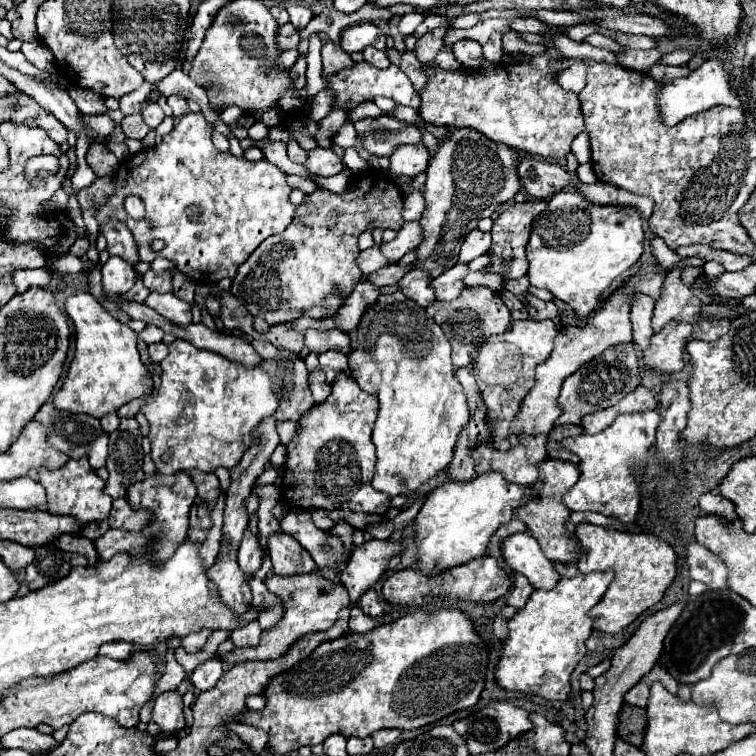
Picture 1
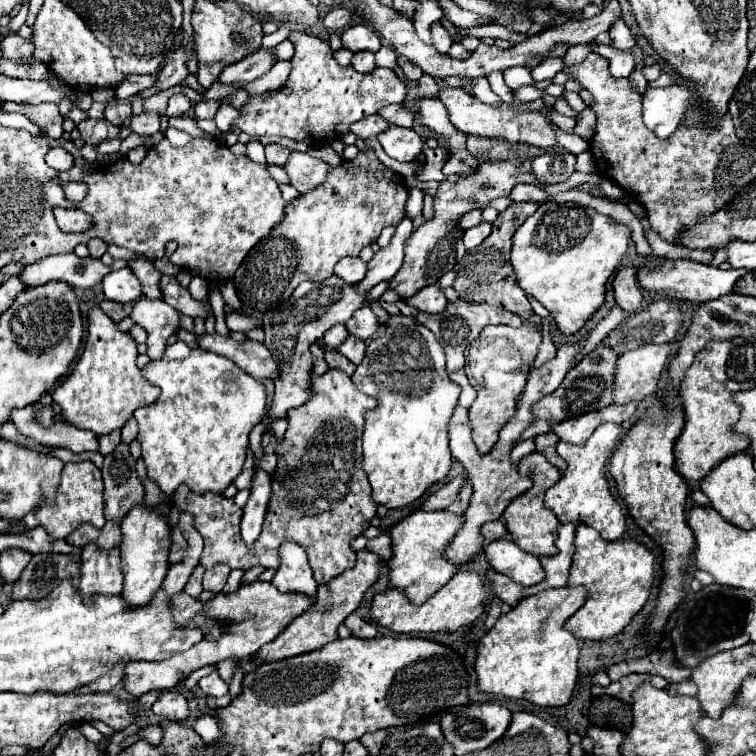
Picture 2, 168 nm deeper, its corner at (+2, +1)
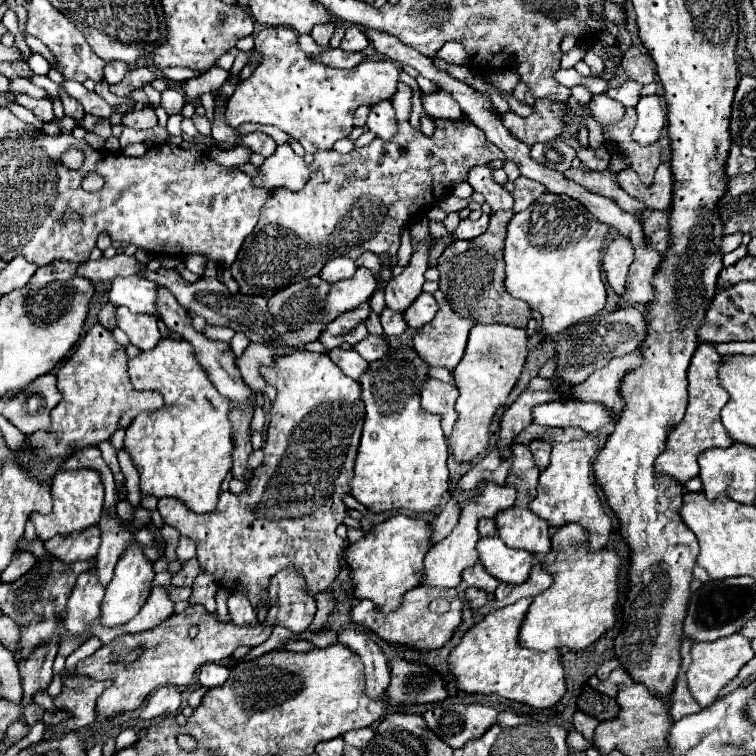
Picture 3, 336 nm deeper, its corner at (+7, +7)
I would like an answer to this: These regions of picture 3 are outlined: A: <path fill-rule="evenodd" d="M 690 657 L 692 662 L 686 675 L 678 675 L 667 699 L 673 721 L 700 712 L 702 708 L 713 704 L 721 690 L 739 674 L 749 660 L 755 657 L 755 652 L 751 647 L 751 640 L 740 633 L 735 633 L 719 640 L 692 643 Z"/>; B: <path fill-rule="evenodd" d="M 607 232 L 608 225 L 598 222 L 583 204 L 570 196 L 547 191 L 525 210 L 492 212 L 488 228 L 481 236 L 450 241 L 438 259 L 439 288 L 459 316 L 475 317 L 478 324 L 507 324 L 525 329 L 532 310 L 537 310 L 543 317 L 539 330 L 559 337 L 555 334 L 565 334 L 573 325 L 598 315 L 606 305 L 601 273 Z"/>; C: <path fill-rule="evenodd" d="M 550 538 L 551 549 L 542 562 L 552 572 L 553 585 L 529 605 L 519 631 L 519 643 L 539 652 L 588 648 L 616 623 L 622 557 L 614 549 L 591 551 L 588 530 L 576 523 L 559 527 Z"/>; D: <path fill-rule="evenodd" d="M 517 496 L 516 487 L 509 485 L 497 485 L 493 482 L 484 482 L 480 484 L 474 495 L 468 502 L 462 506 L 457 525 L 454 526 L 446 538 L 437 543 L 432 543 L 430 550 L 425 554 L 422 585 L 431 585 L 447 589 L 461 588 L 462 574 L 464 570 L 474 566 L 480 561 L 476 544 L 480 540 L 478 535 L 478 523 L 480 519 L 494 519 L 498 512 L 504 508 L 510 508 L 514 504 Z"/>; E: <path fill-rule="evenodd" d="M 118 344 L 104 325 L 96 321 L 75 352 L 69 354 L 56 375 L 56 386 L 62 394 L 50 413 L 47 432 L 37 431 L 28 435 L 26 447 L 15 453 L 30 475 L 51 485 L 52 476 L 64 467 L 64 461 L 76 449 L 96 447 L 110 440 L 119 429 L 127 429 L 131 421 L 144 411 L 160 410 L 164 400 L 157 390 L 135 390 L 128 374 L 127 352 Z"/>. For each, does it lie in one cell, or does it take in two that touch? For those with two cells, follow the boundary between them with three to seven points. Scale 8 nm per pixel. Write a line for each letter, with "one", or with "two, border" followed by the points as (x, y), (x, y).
A: two, border (685, 676), (690, 694), (702, 707)
B: two, border (516, 213), (505, 228), (502, 249), (503, 283), (511, 295), (522, 299), (532, 309)
C: one
D: one
E: one

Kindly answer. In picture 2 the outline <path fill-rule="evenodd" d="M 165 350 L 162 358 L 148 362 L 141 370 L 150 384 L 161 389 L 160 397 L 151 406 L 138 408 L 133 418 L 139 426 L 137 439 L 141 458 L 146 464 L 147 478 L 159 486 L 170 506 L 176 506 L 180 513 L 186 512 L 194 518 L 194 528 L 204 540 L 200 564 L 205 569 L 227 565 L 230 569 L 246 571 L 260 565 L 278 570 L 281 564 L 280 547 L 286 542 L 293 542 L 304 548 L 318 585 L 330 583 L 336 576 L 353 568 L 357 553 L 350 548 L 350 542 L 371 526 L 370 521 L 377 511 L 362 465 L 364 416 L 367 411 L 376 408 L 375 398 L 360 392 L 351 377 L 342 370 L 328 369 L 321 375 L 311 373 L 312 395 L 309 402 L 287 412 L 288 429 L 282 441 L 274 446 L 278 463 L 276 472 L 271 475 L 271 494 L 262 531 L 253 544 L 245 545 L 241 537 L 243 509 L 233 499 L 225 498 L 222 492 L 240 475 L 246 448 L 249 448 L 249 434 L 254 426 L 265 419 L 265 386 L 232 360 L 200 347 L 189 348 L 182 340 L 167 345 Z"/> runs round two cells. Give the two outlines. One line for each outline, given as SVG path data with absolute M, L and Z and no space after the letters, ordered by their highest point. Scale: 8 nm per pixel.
M182 340L167 345L165 350L162 358L148 362L141 370L150 384L161 389L160 397L156 403L138 408L133 414L139 426L137 439L147 478L155 482L167 498L182 484L198 494L222 494L242 471L252 428L265 419L265 386L232 360L200 347L189 348Z
M328 369L324 374L311 373L312 395L309 402L287 412L288 429L282 441L275 443L274 454L278 459L276 472L271 475L271 494L263 528L258 539L251 545L245 545L241 537L241 518L243 509L236 505L233 499L225 498L223 494L192 492L182 484L168 498L170 506L176 506L181 512L191 514L194 518L194 528L204 540L203 554L200 564L205 569L217 565L227 565L230 569L246 571L254 566L263 566L278 570L281 564L280 547L286 542L296 543L304 548L313 576L318 585L330 583L355 565L357 553L352 550L351 543L369 528L370 521L375 517L377 504L373 500L372 489L368 477L363 470L362 438L365 423L365 413L376 408L375 398L360 392L351 377L337 369Z

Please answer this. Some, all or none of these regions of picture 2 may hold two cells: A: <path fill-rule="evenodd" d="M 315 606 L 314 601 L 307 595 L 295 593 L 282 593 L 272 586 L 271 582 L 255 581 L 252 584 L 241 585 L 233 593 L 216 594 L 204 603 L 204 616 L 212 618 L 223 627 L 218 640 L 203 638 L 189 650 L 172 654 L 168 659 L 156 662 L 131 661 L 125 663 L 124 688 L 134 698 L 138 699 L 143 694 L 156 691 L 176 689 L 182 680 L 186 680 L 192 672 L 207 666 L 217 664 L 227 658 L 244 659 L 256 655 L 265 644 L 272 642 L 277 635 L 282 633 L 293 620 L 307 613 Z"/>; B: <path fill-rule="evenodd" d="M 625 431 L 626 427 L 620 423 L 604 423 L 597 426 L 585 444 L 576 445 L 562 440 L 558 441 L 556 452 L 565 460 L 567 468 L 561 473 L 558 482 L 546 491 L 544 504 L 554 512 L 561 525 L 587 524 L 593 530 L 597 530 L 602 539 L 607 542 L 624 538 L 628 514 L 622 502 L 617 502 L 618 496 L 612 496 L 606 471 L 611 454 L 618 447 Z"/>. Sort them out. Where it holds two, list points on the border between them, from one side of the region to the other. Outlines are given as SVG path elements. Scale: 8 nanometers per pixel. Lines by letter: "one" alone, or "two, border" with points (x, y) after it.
A: one
B: one

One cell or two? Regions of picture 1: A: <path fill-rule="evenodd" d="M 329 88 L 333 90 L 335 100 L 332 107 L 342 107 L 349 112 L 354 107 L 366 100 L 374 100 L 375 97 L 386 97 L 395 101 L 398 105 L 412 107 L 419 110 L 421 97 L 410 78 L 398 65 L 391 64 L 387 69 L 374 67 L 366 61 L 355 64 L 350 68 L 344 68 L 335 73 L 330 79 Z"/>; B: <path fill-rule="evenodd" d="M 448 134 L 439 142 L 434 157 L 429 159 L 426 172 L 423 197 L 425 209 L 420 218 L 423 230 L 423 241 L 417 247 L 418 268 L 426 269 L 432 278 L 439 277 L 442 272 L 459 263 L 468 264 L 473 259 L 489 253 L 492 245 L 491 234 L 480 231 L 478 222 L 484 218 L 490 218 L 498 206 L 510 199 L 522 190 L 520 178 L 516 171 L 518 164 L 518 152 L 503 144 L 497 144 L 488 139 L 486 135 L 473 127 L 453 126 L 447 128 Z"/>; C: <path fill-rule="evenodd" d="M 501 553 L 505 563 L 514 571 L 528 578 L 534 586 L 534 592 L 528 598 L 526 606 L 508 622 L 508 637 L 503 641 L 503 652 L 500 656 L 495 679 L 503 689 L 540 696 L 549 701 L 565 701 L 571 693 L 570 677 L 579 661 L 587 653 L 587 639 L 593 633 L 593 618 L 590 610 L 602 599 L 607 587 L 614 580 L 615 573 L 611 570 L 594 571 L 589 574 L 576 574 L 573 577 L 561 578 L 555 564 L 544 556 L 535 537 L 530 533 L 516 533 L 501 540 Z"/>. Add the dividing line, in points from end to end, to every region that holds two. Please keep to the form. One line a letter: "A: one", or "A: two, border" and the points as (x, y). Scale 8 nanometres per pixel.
A: one
B: two, border (476, 228), (463, 239), (457, 257), (459, 261)
C: two, border (561, 578), (549, 589), (536, 588), (534, 590)

